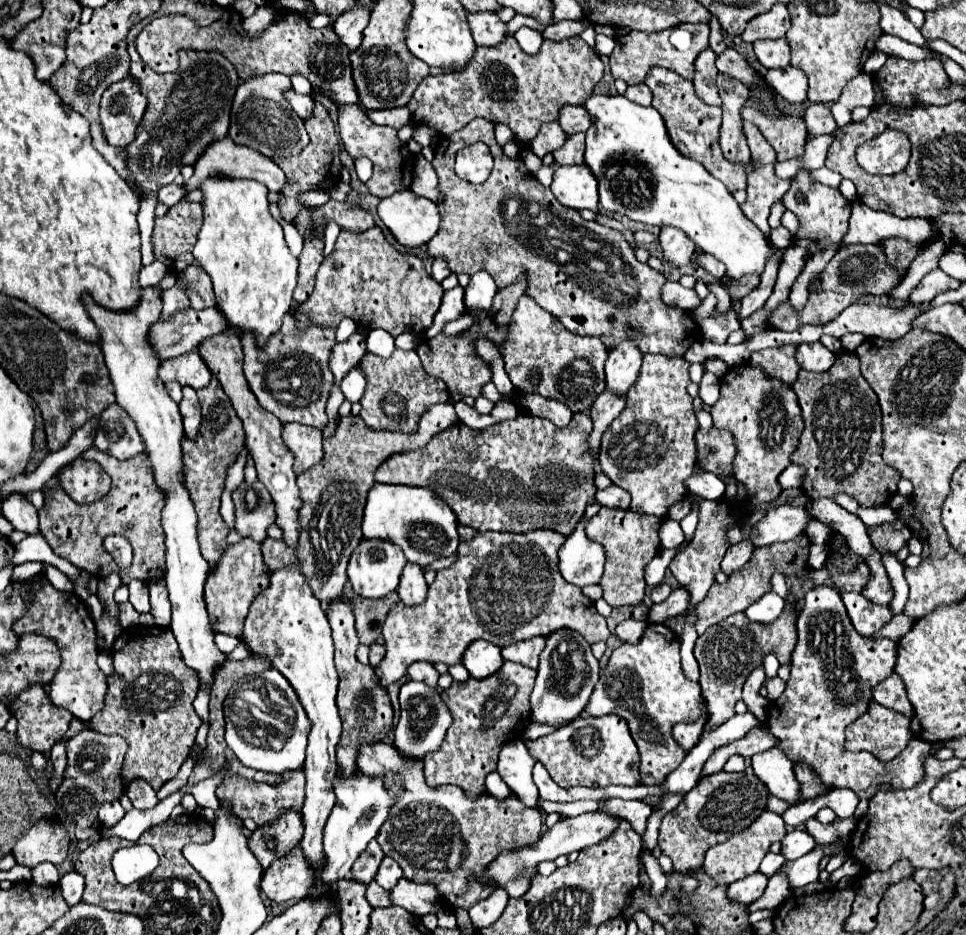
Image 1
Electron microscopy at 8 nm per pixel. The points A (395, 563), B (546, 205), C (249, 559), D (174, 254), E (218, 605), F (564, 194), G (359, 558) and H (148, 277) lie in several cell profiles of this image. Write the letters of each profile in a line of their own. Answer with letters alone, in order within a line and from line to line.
A G
B
C E
D
F
H

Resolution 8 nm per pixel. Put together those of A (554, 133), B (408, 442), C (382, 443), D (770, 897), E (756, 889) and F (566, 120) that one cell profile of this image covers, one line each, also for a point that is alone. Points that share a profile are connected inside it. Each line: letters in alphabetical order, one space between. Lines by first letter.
A
B C
D
E
F

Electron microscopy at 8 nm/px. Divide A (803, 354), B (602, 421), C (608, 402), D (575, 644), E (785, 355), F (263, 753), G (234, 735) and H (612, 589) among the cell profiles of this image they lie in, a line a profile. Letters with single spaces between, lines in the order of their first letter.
A
B C
D
E
F G
H

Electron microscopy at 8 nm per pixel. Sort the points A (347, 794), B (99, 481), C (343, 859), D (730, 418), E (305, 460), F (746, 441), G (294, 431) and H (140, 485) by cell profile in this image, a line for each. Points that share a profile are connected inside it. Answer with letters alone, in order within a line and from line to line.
A C
B
D F
E G
H

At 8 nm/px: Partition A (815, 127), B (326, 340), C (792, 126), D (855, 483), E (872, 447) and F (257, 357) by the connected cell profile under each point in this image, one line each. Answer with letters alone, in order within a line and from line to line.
A
B F
C
D E

